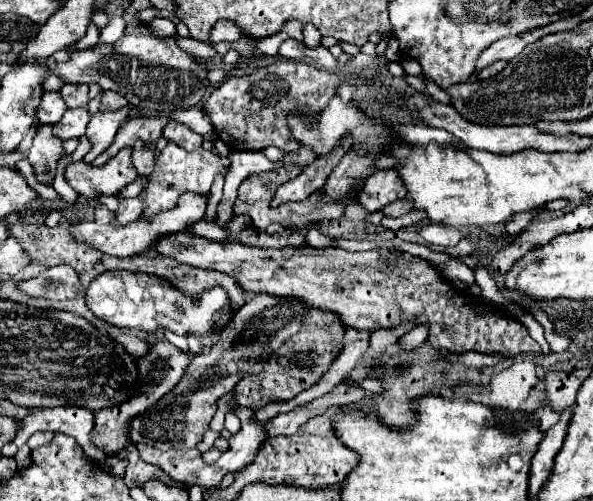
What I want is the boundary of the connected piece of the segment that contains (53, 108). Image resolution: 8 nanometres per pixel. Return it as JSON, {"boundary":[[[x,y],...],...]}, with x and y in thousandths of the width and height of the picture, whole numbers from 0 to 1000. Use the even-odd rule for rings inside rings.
{"boundary":[[[76,184],[69,196],[69,208],[62,216],[62,244],[66,251],[73,248],[96,248],[96,240],[106,232],[113,220],[106,196],[99,184]]]}

